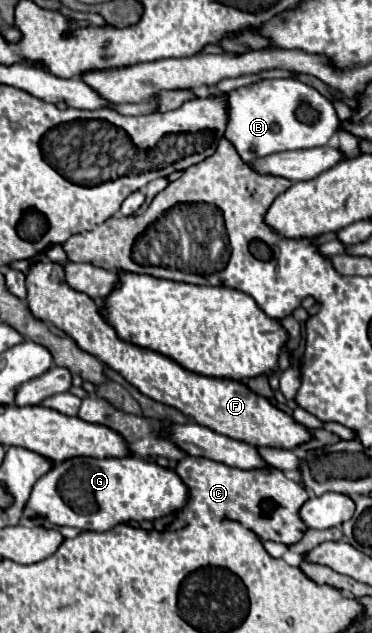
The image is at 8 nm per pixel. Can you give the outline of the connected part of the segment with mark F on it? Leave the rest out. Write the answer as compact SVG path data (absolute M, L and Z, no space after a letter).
M34 263L30 267L30 273L26 275L26 287L28 287L26 301L34 317L54 323L56 327L72 335L72 339L78 343L80 349L92 353L110 369L118 371L140 393L164 405L176 407L184 415L192 417L198 425L204 425L230 439L244 441L248 445L272 445L272 447L294 449L310 439L310 433L304 425L296 423L284 411L276 409L266 397L256 395L240 381L216 379L216 377L192 373L156 351L142 349L122 341L116 335L114 327L110 327L104 321L96 303L88 295L74 291L66 283L64 269L58 263Z

